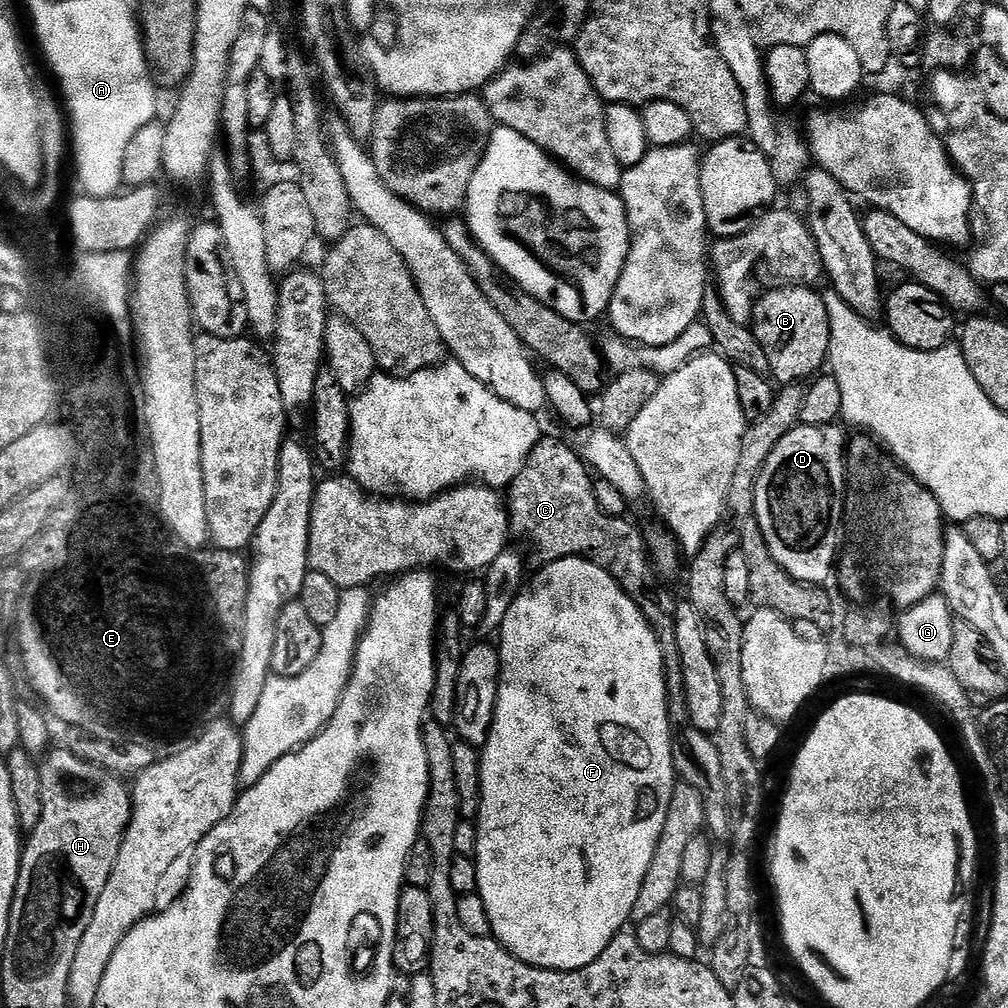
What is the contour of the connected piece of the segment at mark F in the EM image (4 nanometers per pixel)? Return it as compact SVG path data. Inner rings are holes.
M572 557L566 560L556 560L555 563L547 565L544 581L537 588L529 587L521 591L516 601L510 606L506 618L502 622L498 633L498 651L500 653L500 689L496 699L496 713L494 722L490 730L490 738L485 742L480 752L480 810L478 819L475 821L476 833L478 834L478 850L475 854L476 873L478 874L478 886L476 891L486 902L486 914L490 914L490 926L492 927L492 936L498 941L499 947L508 951L509 954L517 956L523 964L529 964L535 968L549 968L552 972L577 972L590 962L594 962L610 946L610 942L627 925L631 918L631 911L634 908L634 902L638 902L638 892L642 888L642 882L645 881L646 872L653 861L655 847L658 846L659 839L662 838L662 830L666 824L666 814L670 810L670 798L672 791L676 789L678 777L676 777L676 768L672 765L672 735L674 729L671 720L668 719L668 684L664 680L664 659L662 650L658 646L658 638L654 630L646 622L646 618L640 612L640 607L623 592L598 566L594 566L589 560L581 560L579 557Z

